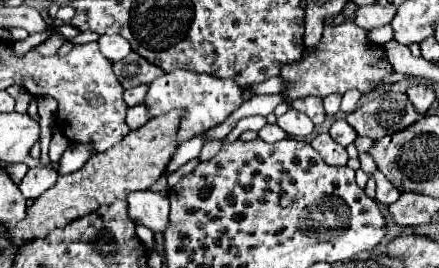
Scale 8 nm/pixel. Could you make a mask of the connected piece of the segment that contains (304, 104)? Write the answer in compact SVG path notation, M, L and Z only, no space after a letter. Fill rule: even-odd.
M308 96L304 99L294 100L290 106L294 110L305 113L316 126L320 126L326 118L323 100L319 97Z

